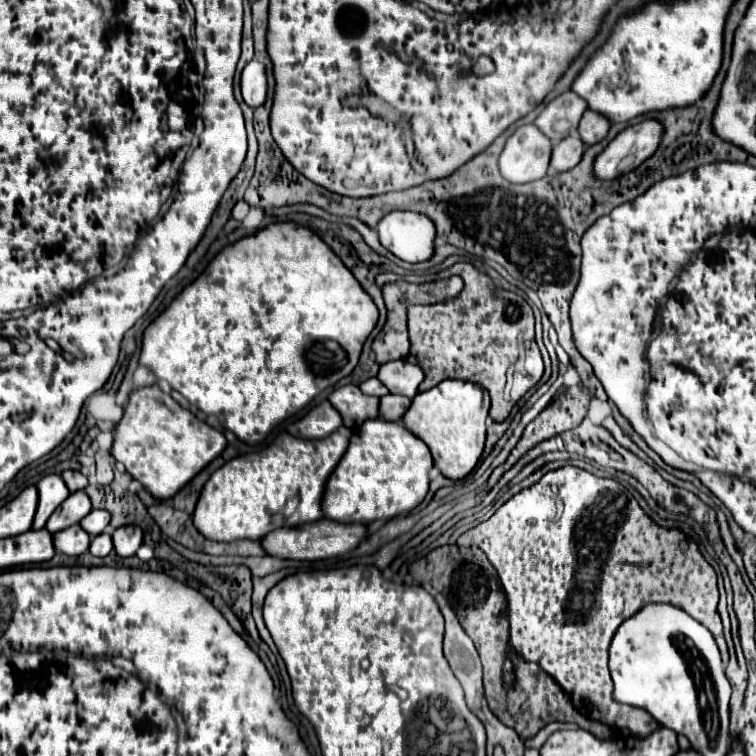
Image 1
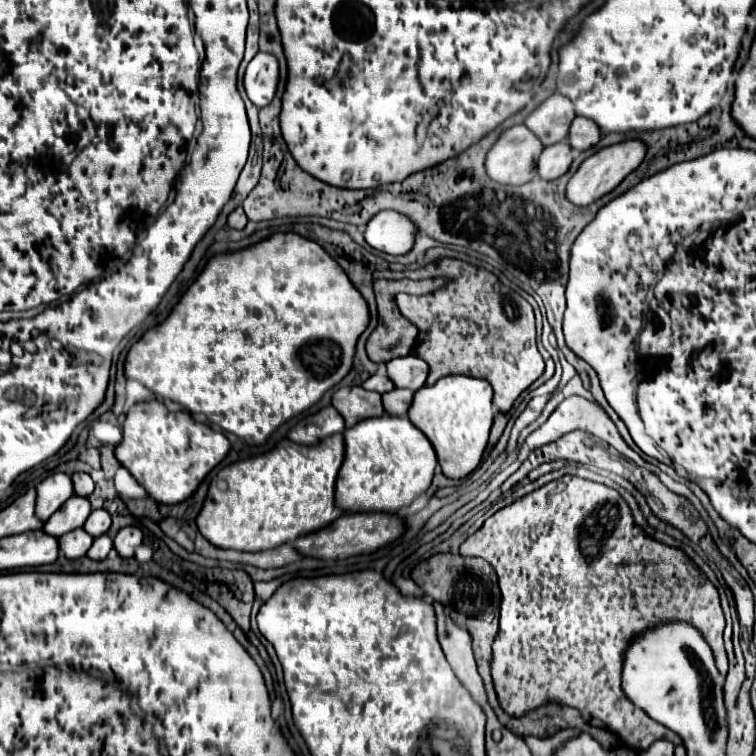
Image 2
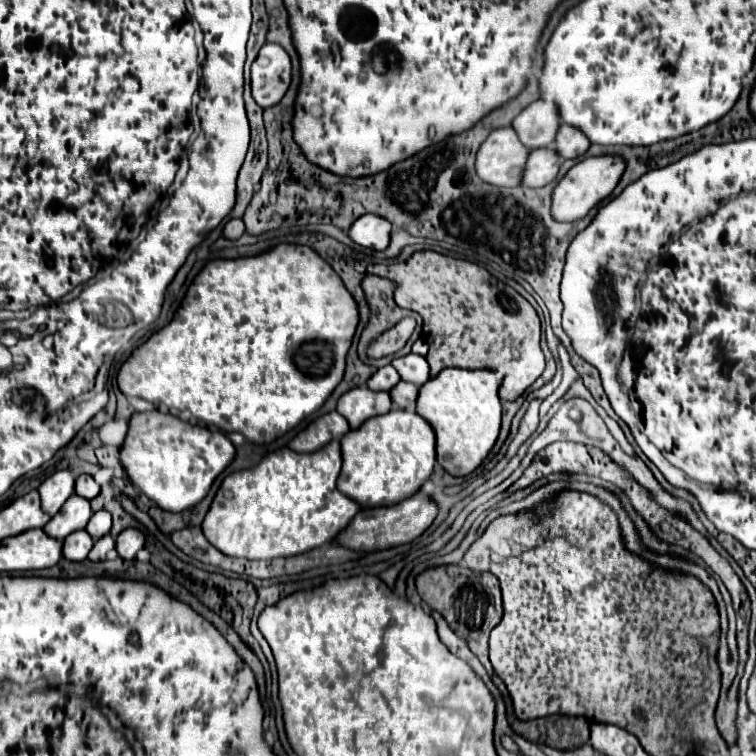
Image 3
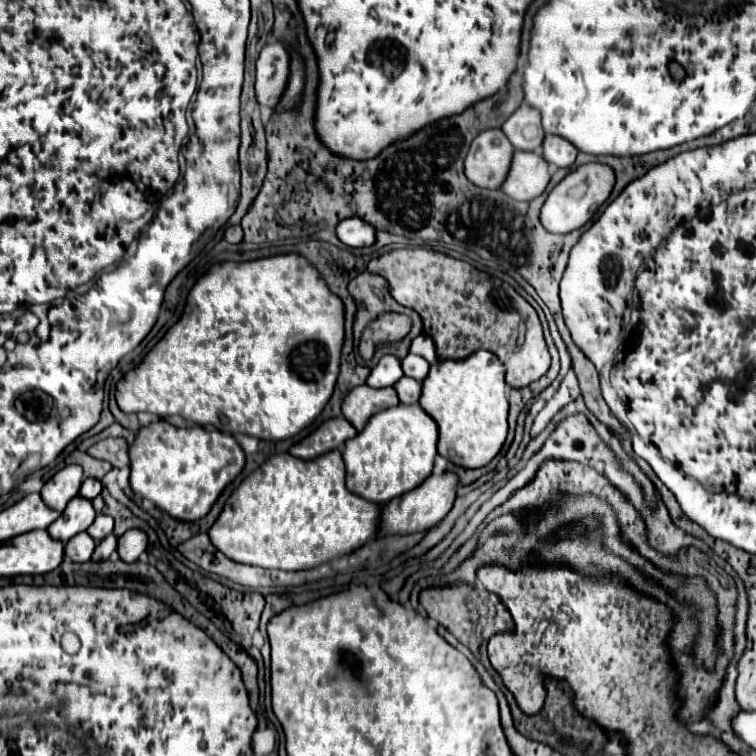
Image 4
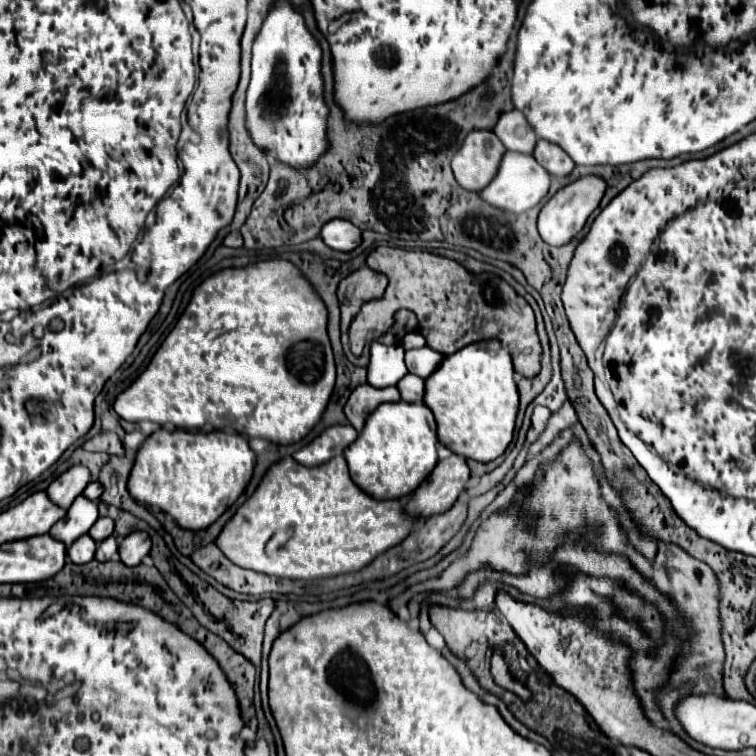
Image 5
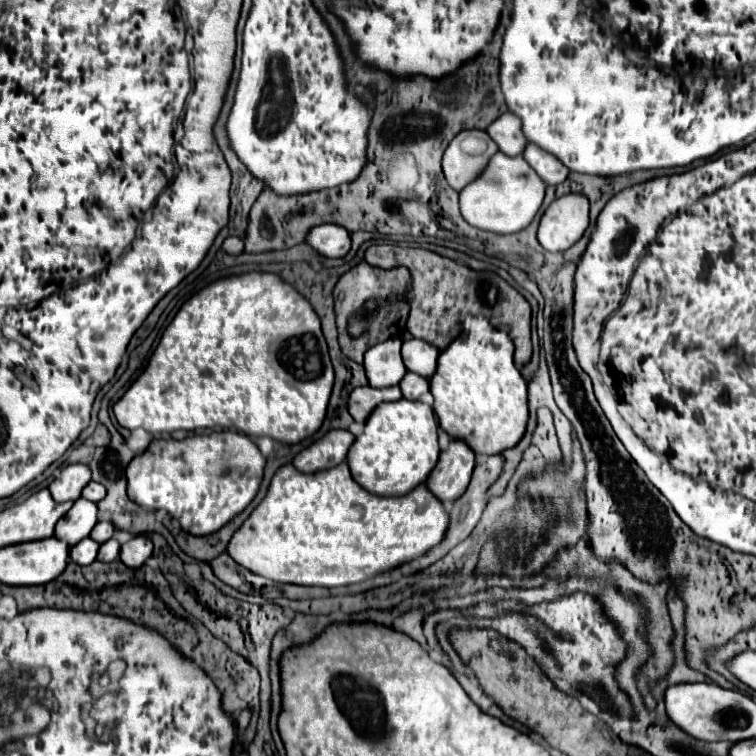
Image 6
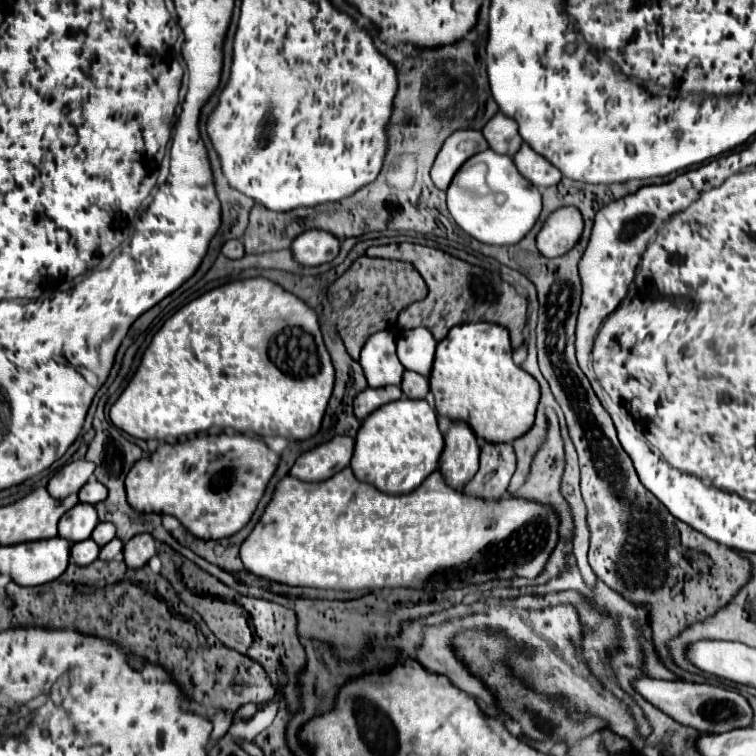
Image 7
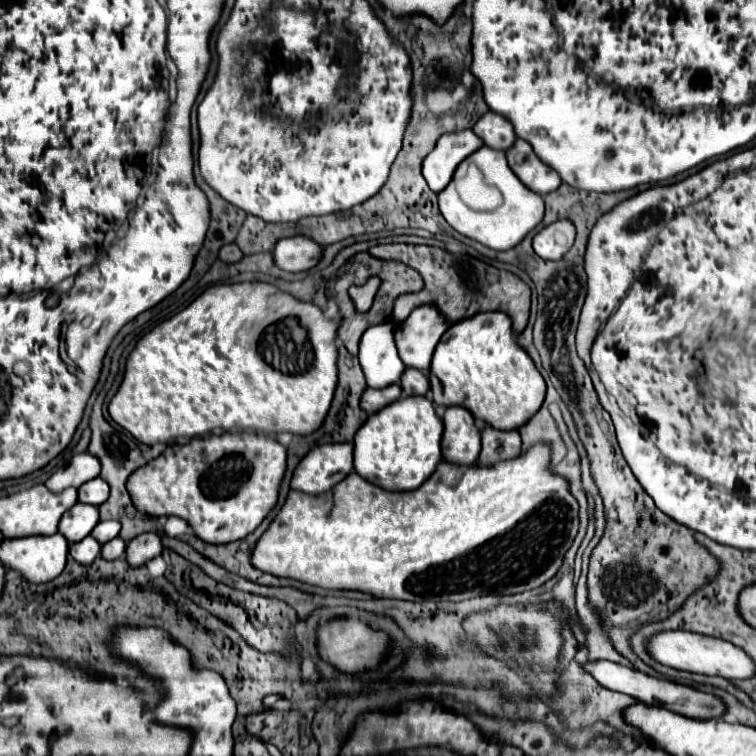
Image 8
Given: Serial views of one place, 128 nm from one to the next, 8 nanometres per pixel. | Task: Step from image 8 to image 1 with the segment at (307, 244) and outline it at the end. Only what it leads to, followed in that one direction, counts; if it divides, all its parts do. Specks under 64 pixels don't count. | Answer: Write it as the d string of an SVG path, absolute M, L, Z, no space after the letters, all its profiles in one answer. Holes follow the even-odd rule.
M390 212L378 222L380 244L404 262L424 262L434 252L432 220L416 212Z

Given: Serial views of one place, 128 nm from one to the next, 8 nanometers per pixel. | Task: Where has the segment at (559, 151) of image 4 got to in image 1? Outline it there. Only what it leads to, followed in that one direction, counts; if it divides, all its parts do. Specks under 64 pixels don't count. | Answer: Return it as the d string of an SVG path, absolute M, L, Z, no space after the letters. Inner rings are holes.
M586 110L580 120L578 134L586 146L592 146L608 134L608 128L610 128L610 122L606 118L600 118L600 114L592 114L592 110Z

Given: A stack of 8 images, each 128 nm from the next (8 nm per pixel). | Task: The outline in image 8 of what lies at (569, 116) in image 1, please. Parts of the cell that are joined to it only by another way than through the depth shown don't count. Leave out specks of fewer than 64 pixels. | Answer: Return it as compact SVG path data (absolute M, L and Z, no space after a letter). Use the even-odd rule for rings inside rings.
M486 112L472 128L472 132L484 140L486 146L492 146L494 150L508 150L514 140L516 140L516 134L512 130L512 124L496 114L496 112Z

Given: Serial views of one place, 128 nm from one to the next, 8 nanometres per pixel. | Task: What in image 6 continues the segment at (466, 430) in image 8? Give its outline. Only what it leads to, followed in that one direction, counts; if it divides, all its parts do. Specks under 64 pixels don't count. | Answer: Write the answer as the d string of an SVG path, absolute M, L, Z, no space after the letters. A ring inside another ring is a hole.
M452 438L448 450L440 452L440 460L428 476L428 488L438 494L442 502L454 502L470 484L476 454L464 440Z

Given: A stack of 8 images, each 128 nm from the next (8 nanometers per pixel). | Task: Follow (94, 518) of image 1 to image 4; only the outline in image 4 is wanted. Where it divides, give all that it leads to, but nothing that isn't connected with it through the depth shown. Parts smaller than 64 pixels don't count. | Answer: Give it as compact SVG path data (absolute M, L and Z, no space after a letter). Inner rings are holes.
M98 516L96 522L92 522L92 526L86 530L96 542L100 542L102 538L106 538L108 534L112 534L112 526L114 526L114 520L110 516Z

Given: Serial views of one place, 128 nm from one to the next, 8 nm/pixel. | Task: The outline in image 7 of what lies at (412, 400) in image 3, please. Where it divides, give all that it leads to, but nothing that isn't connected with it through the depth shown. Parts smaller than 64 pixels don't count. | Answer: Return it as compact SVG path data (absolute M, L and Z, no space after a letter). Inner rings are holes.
M406 370L402 374L402 384L400 384L402 392L406 398L424 398L428 394L428 378L418 374L418 372L412 372L412 370Z

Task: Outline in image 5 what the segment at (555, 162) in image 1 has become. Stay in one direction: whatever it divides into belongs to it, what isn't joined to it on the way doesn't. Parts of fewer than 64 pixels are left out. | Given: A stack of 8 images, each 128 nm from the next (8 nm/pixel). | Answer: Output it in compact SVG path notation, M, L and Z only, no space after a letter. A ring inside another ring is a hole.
M506 152L502 156L498 174L494 176L494 180L484 190L478 192L478 196L486 204L490 204L490 206L494 206L498 210L504 210L508 214L524 214L530 208L534 208L548 194L548 188L550 188L550 176L532 156Z

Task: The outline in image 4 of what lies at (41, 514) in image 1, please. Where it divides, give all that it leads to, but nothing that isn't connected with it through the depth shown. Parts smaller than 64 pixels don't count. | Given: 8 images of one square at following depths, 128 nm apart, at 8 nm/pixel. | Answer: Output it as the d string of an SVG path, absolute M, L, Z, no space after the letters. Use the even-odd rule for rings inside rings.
M66 466L62 468L56 476L52 476L44 488L42 488L42 500L52 508L52 510L58 510L62 512L66 508L66 504L78 496L80 492L80 486L82 482L86 480L84 472L82 472L82 466Z

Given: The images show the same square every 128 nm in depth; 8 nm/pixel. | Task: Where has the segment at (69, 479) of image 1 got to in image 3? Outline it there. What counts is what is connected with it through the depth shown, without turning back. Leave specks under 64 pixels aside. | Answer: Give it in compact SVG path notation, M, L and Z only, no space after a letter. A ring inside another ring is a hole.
M82 474L82 476L76 478L76 494L78 496L82 496L86 500L92 500L92 498L98 496L98 492L100 492L100 486L94 482L92 476Z

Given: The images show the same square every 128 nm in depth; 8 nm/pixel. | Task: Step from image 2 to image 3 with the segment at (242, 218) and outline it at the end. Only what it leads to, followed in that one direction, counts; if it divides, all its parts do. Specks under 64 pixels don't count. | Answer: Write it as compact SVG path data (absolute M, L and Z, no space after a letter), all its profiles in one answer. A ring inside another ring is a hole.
M240 218L226 222L226 226L224 226L224 238L238 240L242 234L244 234L244 222Z

